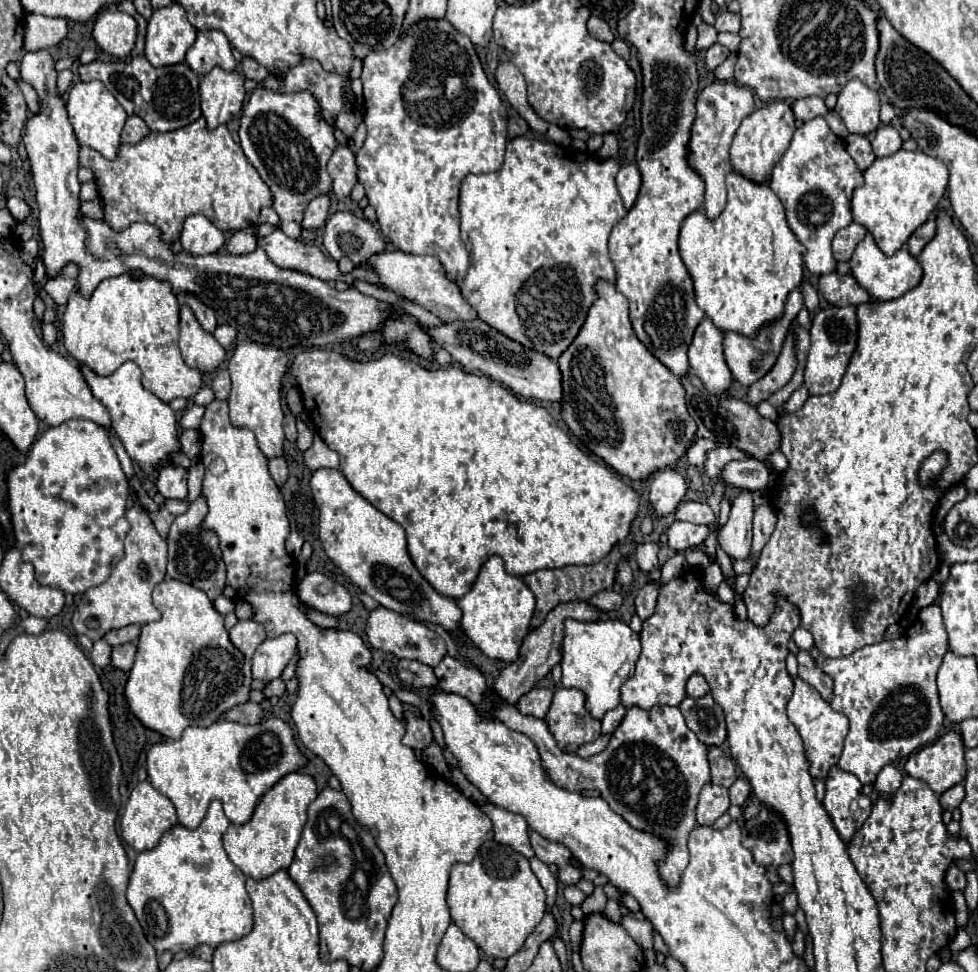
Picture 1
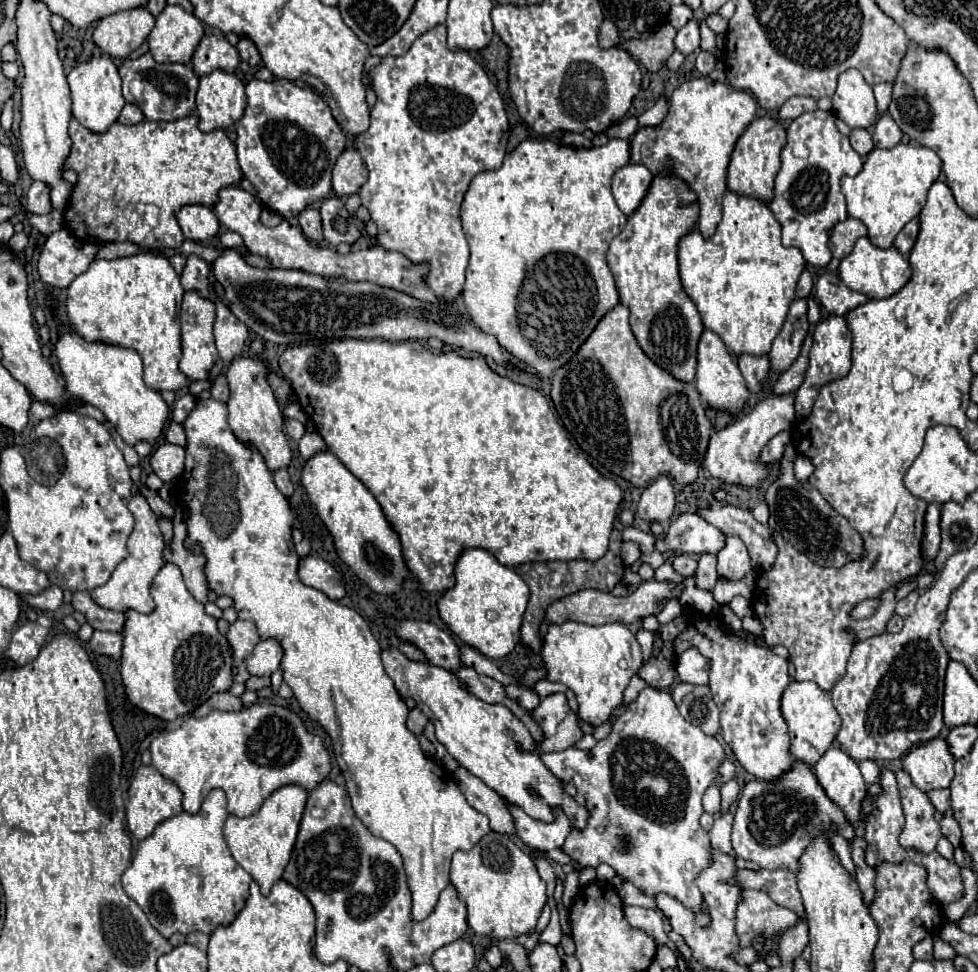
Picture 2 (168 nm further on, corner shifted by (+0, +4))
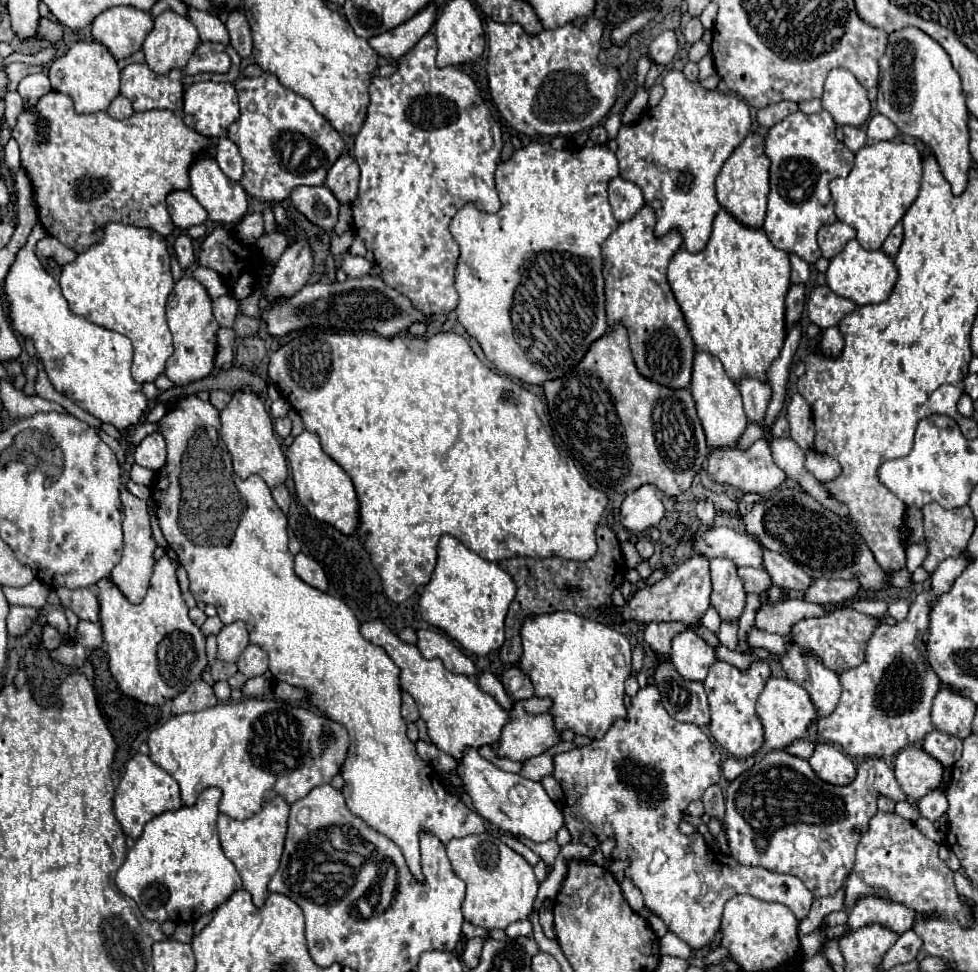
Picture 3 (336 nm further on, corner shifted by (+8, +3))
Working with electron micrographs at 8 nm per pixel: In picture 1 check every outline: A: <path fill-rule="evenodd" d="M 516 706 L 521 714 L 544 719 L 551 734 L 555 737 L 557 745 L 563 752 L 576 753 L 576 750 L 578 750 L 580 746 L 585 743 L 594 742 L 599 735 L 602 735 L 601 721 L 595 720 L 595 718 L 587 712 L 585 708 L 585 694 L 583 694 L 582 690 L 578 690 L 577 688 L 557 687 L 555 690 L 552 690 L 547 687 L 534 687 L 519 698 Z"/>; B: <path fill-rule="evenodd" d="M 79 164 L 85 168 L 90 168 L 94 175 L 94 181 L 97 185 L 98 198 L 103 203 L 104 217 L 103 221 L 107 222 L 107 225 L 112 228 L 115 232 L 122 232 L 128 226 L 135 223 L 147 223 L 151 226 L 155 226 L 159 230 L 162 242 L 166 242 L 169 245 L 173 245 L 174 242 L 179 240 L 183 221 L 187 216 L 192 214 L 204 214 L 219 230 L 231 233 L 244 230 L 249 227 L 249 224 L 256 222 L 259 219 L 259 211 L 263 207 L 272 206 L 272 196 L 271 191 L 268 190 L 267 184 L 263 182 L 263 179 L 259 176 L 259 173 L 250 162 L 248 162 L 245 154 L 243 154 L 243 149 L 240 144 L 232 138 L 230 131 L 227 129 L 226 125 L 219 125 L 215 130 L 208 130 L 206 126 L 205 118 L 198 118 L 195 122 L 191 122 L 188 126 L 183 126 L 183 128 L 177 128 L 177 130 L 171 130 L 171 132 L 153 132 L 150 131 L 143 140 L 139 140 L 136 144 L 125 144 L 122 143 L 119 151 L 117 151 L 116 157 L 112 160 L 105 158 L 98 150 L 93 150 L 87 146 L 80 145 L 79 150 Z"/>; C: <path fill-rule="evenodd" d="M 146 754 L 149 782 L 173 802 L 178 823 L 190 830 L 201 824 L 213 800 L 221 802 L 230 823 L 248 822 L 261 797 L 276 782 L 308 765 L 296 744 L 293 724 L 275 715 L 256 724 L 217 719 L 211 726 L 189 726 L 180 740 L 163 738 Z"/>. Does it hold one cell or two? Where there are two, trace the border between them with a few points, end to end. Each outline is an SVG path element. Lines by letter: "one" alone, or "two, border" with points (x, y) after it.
A: two, border (554, 690), (550, 704), (544, 718)
B: one
C: one

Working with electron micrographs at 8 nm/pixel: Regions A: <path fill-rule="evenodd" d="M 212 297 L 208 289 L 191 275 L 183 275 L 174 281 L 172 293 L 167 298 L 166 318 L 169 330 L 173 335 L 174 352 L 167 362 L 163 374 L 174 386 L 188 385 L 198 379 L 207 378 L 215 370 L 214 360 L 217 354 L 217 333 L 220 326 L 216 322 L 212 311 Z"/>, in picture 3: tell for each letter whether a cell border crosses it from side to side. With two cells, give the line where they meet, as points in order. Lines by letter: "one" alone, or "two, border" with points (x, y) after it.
A: one

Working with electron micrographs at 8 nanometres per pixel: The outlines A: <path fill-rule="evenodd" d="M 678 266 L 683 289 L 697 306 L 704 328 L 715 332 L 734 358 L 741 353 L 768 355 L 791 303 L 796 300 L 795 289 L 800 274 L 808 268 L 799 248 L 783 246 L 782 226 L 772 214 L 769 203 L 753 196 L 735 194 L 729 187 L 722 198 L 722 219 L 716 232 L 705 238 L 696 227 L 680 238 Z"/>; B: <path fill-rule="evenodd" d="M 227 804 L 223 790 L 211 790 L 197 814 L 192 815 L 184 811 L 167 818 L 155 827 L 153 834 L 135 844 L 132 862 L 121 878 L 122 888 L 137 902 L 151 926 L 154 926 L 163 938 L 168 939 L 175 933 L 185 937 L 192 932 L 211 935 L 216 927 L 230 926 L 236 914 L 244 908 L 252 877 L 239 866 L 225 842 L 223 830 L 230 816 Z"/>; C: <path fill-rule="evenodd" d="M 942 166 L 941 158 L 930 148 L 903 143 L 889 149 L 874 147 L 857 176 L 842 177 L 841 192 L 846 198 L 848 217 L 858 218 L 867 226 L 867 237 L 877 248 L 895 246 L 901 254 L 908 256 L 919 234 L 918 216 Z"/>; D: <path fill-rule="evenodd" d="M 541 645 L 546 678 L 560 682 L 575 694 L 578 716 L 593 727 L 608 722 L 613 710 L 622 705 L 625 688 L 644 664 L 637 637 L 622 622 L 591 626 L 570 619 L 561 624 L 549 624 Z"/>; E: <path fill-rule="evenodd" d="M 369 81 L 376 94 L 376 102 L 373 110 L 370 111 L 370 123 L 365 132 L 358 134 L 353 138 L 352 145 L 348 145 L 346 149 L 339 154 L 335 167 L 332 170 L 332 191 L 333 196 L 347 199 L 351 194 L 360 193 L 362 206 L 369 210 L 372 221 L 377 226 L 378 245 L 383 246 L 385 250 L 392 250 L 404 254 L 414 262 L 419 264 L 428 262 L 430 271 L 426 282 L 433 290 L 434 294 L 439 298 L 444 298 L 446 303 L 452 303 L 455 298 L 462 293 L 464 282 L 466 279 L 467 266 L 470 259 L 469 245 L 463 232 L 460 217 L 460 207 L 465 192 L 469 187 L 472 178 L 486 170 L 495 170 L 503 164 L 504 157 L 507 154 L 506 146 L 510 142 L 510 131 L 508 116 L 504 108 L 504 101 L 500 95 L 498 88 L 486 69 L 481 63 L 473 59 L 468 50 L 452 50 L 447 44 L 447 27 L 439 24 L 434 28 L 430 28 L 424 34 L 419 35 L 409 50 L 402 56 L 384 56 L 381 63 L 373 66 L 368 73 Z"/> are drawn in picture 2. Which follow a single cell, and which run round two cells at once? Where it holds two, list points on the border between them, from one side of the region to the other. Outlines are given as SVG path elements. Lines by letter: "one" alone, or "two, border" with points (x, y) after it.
A: one
B: one
C: two, border (917, 217), (911, 219), (896, 234), (893, 245)
D: one
E: two, border (351, 145), (361, 156), (367, 171), (367, 177), (360, 186), (359, 192)

